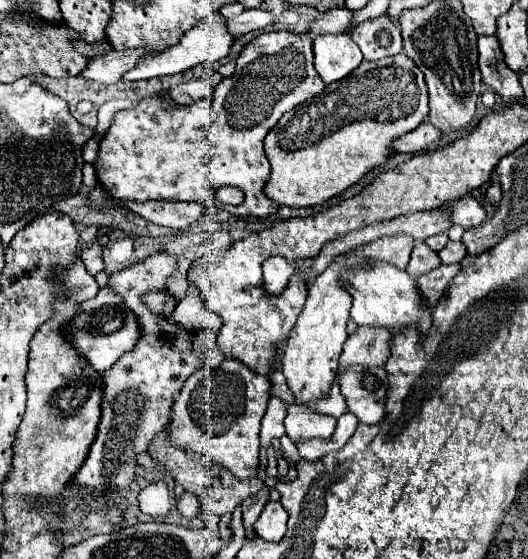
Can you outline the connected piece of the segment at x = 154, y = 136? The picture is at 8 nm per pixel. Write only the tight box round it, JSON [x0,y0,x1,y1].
[93,30,325,218]

